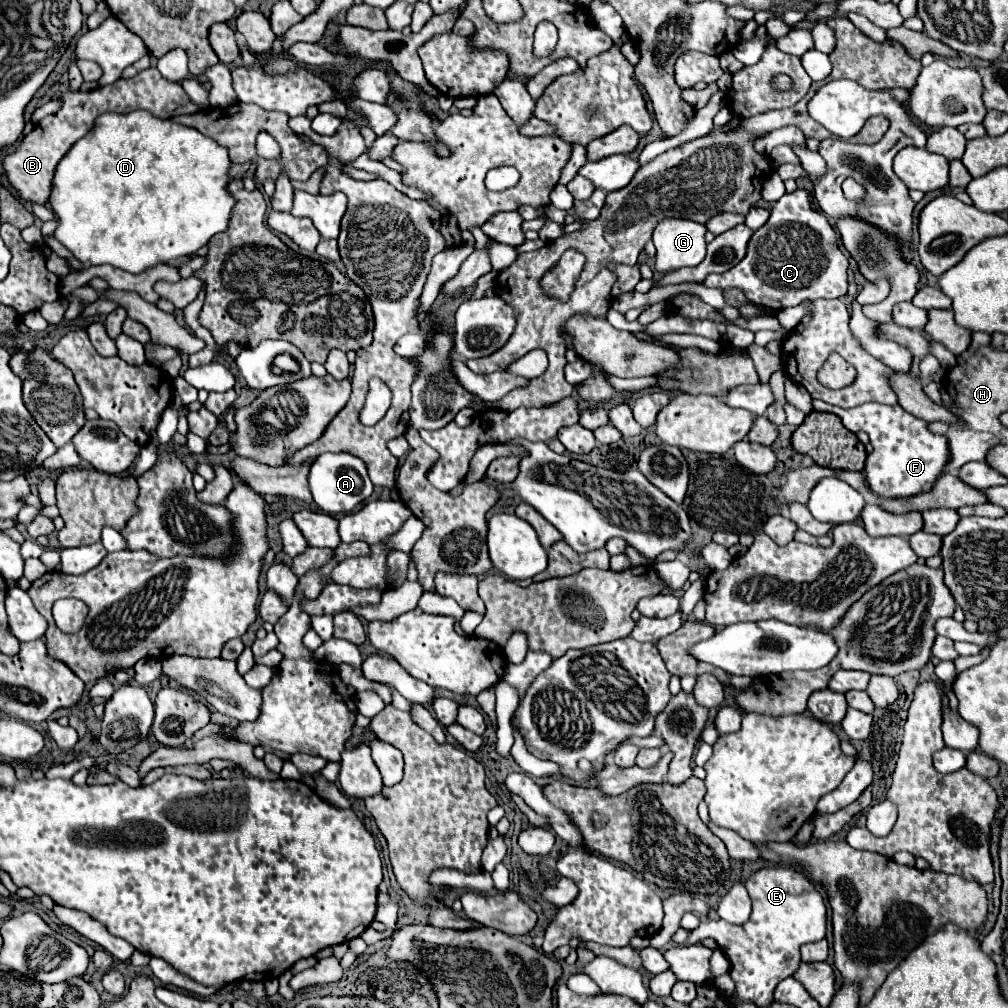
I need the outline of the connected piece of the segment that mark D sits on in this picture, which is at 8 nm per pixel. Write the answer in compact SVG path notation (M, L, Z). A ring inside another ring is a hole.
M134 110L130 114L116 114L116 112L106 112L102 116L96 118L96 124L92 128L92 132L88 136L84 136L82 140L78 140L70 152L58 162L56 172L54 172L54 180L52 180L52 192L50 192L50 206L52 212L58 220L54 238L66 246L72 256L84 264L84 266L98 266L98 264L110 264L116 268L122 268L126 272L132 274L140 274L152 266L158 264L166 264L170 260L176 260L180 256L188 256L194 254L196 250L200 250L214 234L224 232L228 228L228 220L230 220L230 212L234 206L234 200L228 196L226 192L226 184L228 184L228 170L230 170L230 158L228 158L228 150L224 146L220 146L218 142L214 142L212 138L200 134L196 128L188 128L182 124L174 124L170 120L160 120L156 116L152 116L146 110Z

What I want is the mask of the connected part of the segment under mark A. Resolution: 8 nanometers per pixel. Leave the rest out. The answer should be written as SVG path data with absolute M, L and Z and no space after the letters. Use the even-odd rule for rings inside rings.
M328 452L322 454L314 460L310 466L310 492L314 496L314 502L328 514L344 514L352 512L356 506L366 502L372 496L372 482L366 470L364 460L352 454L342 454L342 452Z

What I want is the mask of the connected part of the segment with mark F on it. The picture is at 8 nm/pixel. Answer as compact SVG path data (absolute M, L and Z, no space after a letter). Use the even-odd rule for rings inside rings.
M814 400L814 410L824 410L836 414L842 424L852 430L864 430L870 436L870 444L874 446L872 454L866 458L864 474L868 478L870 488L886 498L906 498L918 492L926 492L932 488L934 480L944 472L944 464L948 462L948 444L944 436L932 434L928 424L920 418L914 418L904 408L888 406L888 404L860 404L856 408L844 410L838 406L830 406L822 400Z

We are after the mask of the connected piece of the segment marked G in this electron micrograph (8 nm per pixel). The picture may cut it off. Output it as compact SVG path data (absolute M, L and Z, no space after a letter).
M684 218L662 220L652 236L656 246L656 270L670 272L684 266L698 266L706 256L704 234L704 224Z

